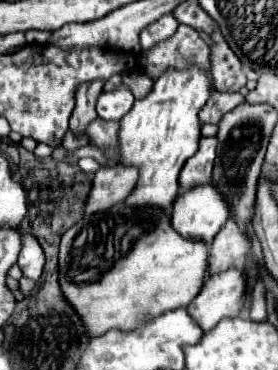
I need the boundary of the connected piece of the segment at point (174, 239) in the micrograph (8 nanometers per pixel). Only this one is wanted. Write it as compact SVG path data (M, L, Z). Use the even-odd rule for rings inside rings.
M120 202L106 212L86 214L68 228L60 242L60 286L66 300L78 310L90 336L102 336L110 328L132 330L142 316L158 316L166 310L188 306L206 282L210 268L210 244L182 238L170 222L170 212L158 206L128 206Z

